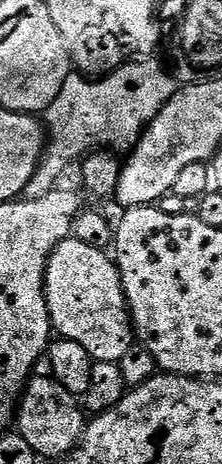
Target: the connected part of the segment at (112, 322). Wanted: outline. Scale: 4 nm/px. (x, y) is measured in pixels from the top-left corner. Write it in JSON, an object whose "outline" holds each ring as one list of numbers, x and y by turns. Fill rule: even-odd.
{"outline":[[73,238,60,242,50,255,46,267,46,301,50,310,50,323,53,331,61,339,80,342,84,350,88,350,90,359,104,364,116,364,128,354,136,344,136,328,132,323,130,305,126,300,126,290,122,285,122,273,117,263,106,257,107,253,96,246,88,246]]}

